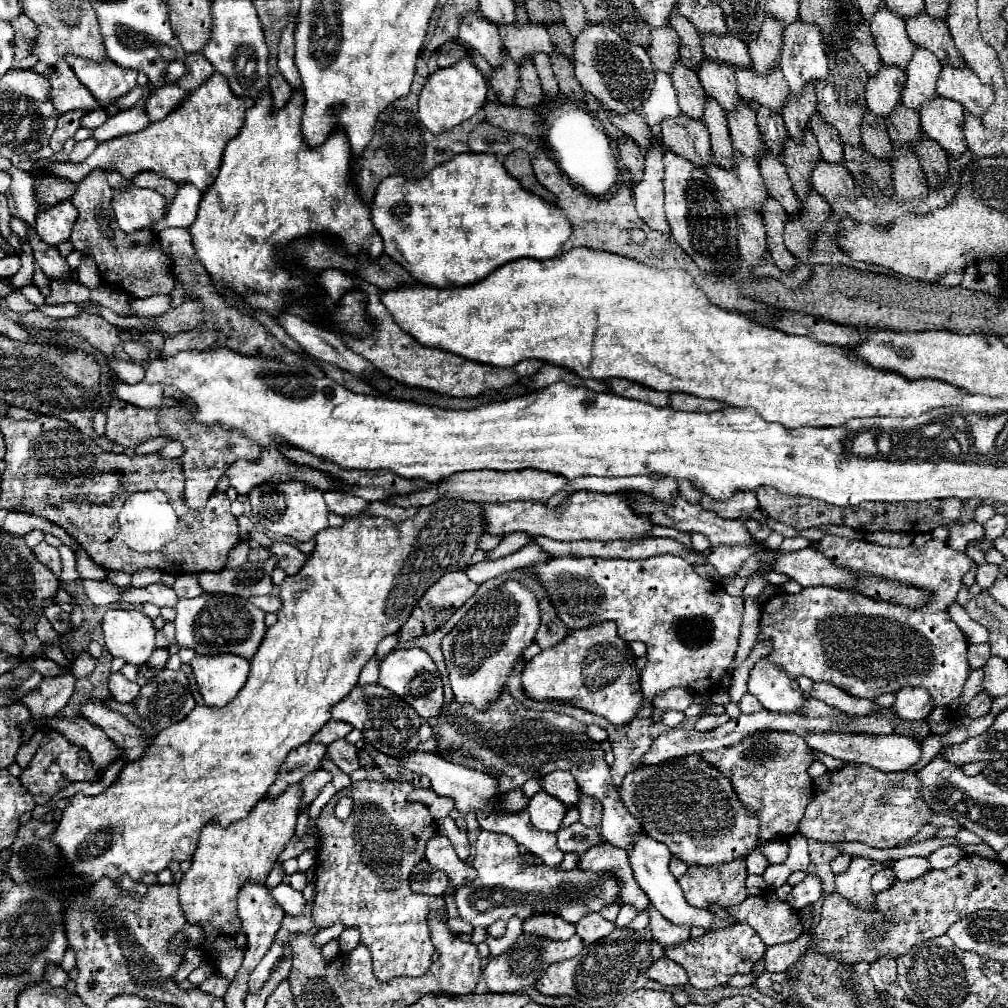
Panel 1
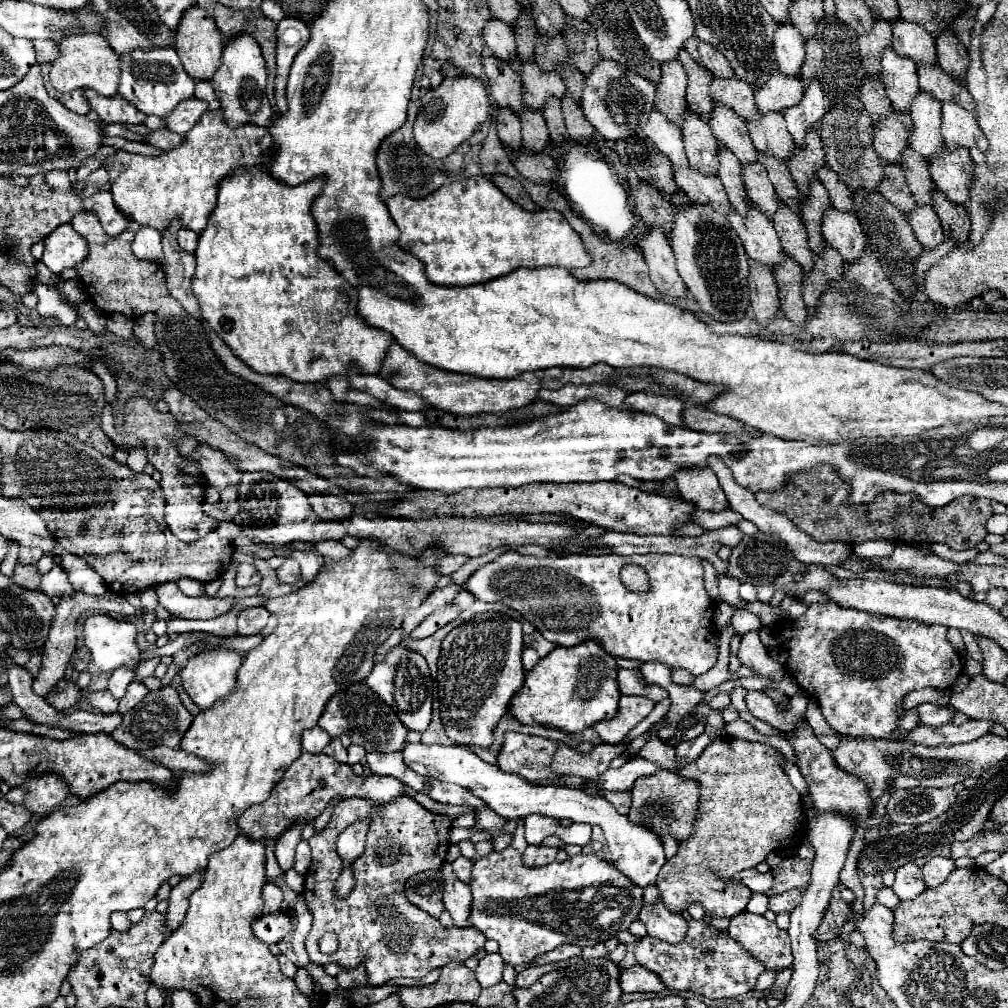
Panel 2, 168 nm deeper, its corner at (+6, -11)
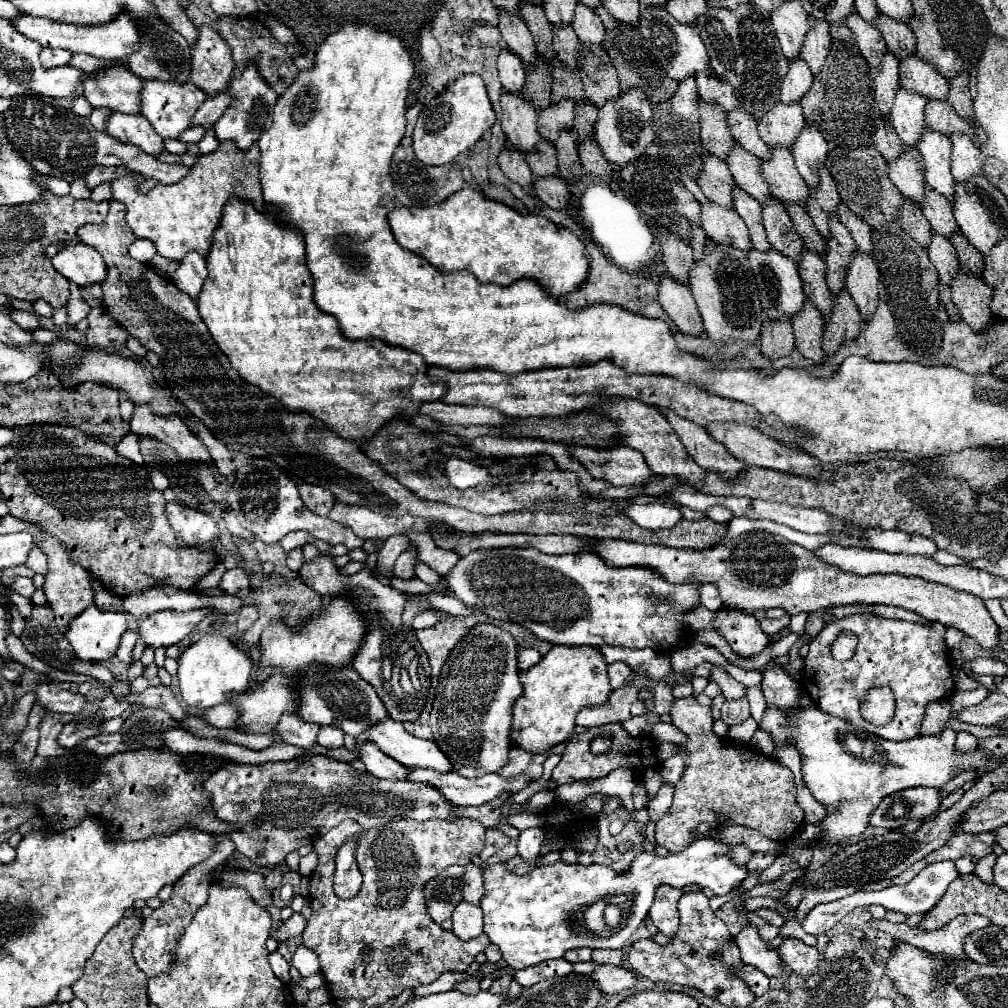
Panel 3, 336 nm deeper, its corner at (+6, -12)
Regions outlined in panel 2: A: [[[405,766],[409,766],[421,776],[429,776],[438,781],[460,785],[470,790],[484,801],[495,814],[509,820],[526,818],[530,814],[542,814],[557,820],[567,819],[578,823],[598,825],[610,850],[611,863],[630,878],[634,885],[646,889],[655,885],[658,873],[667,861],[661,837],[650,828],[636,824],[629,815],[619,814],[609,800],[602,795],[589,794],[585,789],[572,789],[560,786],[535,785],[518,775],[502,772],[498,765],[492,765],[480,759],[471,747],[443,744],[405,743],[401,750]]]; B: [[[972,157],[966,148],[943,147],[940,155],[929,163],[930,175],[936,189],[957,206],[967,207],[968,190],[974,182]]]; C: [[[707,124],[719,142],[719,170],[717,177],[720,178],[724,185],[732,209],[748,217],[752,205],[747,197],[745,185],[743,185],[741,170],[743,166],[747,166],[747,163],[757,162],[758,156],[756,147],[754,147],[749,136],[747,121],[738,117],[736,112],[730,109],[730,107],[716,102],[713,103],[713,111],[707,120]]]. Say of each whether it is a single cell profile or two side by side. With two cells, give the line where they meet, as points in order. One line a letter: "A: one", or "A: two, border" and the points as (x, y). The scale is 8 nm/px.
A: one
B: one
C: two, border (719, 147), (724, 146), (737, 159), (741, 167)

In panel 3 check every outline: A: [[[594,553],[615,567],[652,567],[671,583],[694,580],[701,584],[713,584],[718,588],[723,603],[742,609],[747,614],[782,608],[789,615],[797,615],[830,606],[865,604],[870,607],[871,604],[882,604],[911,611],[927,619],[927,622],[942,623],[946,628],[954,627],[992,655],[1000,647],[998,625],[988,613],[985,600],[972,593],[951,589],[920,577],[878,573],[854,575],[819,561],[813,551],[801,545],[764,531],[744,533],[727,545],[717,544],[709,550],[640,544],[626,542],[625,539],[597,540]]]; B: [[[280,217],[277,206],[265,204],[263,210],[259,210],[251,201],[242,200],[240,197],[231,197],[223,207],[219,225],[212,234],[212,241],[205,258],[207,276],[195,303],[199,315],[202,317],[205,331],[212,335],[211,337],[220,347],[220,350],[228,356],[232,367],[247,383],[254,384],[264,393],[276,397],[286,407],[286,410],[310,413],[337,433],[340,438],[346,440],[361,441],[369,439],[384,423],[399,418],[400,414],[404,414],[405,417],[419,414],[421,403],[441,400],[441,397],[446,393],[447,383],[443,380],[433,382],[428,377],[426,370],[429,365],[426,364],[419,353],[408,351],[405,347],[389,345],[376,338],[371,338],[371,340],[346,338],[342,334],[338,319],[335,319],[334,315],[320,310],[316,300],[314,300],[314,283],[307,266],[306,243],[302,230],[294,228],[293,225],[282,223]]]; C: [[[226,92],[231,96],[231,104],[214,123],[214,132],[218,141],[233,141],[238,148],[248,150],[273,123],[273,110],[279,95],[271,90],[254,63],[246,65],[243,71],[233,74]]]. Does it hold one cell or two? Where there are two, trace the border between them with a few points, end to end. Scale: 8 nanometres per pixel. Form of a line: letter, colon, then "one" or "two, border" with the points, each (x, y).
A: one
B: one
C: one

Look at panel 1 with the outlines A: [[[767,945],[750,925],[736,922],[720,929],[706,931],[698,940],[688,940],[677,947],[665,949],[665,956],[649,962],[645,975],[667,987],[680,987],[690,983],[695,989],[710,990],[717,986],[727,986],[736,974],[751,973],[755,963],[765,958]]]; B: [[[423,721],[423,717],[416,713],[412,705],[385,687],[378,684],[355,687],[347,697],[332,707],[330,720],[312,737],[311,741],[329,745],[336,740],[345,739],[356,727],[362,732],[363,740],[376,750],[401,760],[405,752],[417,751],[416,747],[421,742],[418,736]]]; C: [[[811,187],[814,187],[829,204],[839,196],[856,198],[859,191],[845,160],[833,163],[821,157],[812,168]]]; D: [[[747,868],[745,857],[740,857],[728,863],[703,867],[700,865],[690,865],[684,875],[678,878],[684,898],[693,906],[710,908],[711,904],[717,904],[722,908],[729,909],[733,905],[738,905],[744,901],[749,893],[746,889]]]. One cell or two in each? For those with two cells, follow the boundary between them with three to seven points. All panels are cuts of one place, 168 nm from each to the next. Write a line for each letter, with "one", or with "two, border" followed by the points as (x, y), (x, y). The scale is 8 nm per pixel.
A: two, border (665, 956), (681, 966), (687, 974), (689, 982)
B: two, border (331, 718), (344, 720), (354, 727)
C: one
D: one

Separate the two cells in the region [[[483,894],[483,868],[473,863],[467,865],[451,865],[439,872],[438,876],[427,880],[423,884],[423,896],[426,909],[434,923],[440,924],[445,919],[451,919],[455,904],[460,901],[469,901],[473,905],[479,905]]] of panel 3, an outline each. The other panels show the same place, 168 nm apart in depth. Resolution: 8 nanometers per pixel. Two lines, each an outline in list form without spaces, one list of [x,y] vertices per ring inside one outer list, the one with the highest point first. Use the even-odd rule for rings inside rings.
[[[467,863],[463,869],[463,900],[479,905],[483,894],[483,868]]]
[[[451,865],[423,884],[426,909],[434,923],[451,919],[455,904],[463,901],[463,866]]]

